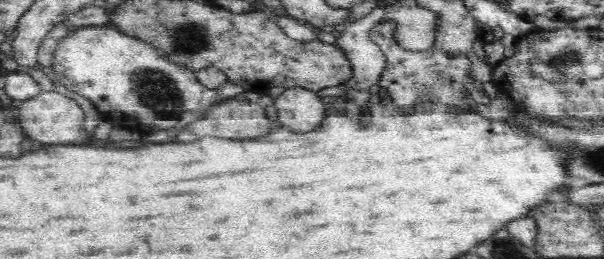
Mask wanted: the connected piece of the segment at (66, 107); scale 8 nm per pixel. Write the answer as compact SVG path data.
M54 89L43 90L34 97L22 100L18 109L20 125L22 125L25 135L29 135L31 139L39 139L41 143L71 143L79 135L84 135L81 130L85 119L83 109L71 97L61 95Z

